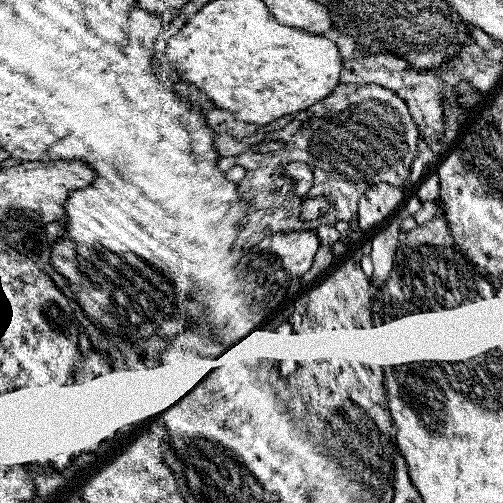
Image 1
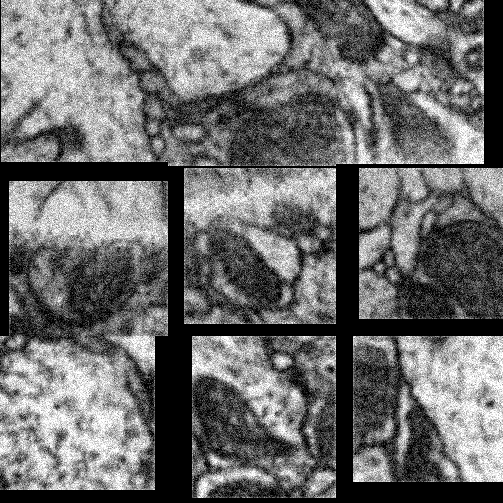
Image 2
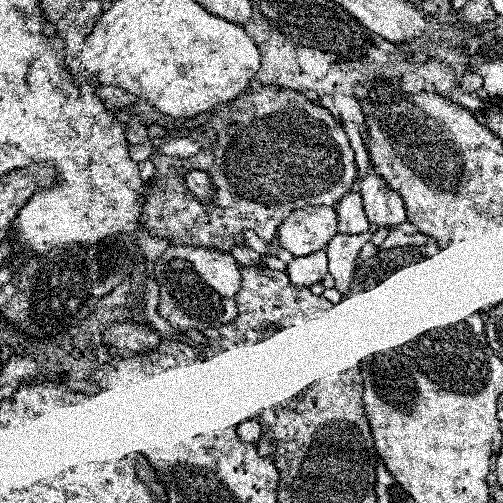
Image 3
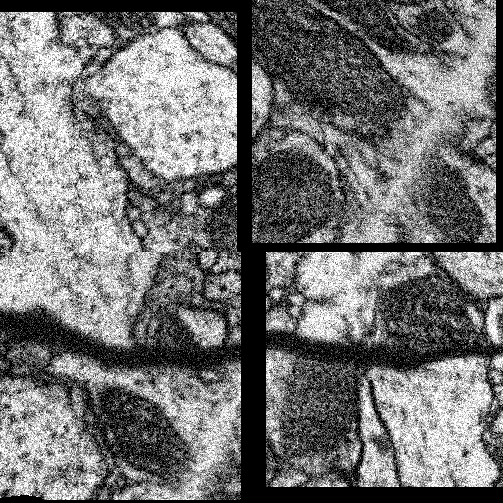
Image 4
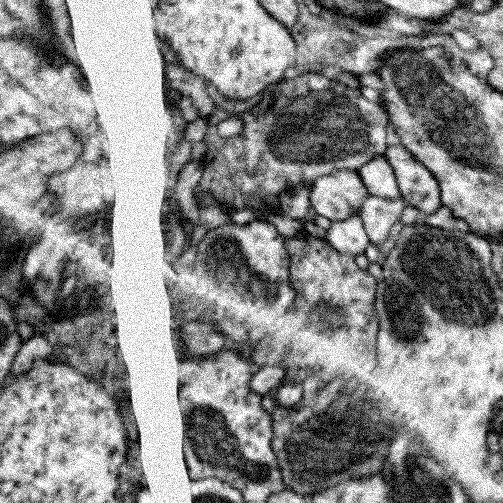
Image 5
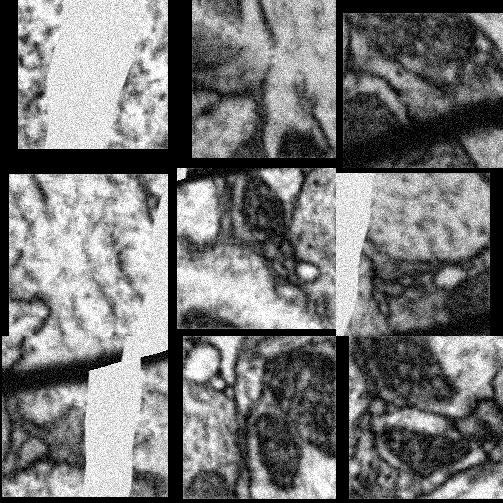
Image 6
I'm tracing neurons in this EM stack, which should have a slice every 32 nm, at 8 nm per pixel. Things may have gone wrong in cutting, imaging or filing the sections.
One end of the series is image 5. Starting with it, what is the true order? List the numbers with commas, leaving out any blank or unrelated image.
5, 3, 2, 1, 4, 6

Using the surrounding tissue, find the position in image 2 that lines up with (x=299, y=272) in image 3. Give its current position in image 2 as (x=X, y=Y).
(x=363, y=249)

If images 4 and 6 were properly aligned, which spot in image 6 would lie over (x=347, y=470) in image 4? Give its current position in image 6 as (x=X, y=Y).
(x=252, y=83)

